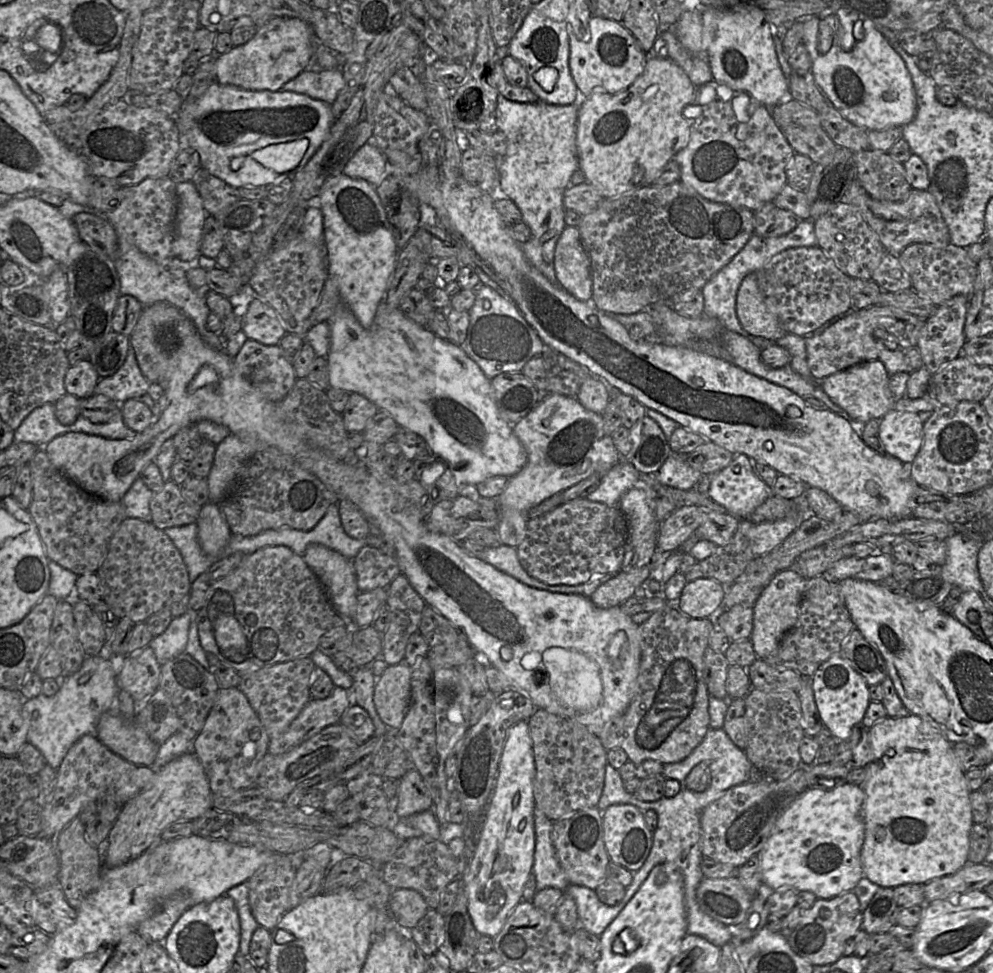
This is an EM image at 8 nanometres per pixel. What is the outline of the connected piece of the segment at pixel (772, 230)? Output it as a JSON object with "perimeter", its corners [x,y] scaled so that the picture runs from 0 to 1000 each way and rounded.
{"perimeter":[[[774,208],[760,217],[760,240],[766,244],[783,244],[802,234],[806,225],[797,217]]]}

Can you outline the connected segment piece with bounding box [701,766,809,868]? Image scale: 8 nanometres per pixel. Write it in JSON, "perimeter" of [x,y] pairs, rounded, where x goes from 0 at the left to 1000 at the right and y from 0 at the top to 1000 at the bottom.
{"perimeter":[[[809,787],[790,802],[755,802],[735,810],[726,820],[714,826],[706,838],[708,881],[714,881],[742,892],[746,891],[756,880],[766,875],[776,858],[783,840],[814,810],[812,792]]]}

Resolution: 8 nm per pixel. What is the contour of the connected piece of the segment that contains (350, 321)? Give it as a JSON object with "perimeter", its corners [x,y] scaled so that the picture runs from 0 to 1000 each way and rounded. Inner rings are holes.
{"perimeter":[[[387,308],[382,312],[372,337],[366,337],[346,312],[338,317],[329,331],[332,336],[332,359],[328,366],[331,398],[366,406],[382,421],[392,424],[401,438],[424,448],[433,465],[443,470],[456,484],[461,497],[480,498],[502,488],[514,491],[529,479],[529,460],[516,437],[505,428],[494,392],[463,356],[437,344],[408,326],[402,316],[395,317]]]}

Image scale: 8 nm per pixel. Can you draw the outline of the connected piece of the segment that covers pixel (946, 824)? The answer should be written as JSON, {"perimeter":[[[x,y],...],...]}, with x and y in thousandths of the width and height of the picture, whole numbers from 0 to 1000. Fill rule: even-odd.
{"perimeter":[[[916,734],[912,737],[891,737],[876,748],[879,782],[870,806],[871,846],[867,887],[870,900],[888,912],[901,913],[914,908],[932,909],[943,902],[961,898],[973,889],[977,873],[977,856],[981,847],[977,811],[972,794],[960,774],[960,764],[936,749],[930,740]]]}

